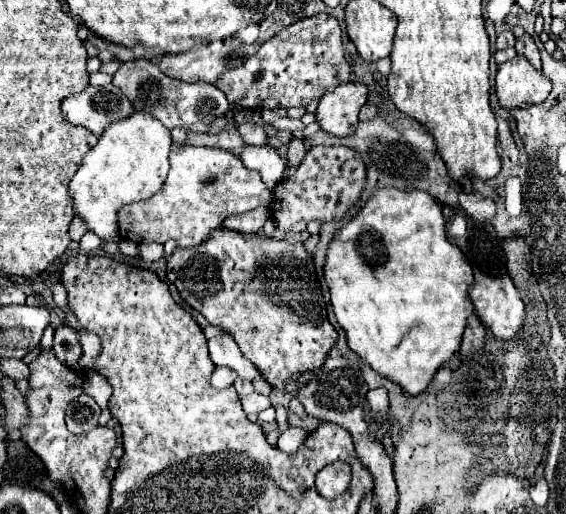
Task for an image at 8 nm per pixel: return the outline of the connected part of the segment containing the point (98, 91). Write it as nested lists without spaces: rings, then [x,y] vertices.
[[[88,86],[86,90],[62,102],[64,118],[70,124],[82,124],[100,136],[112,122],[132,114],[130,100],[118,86]]]

